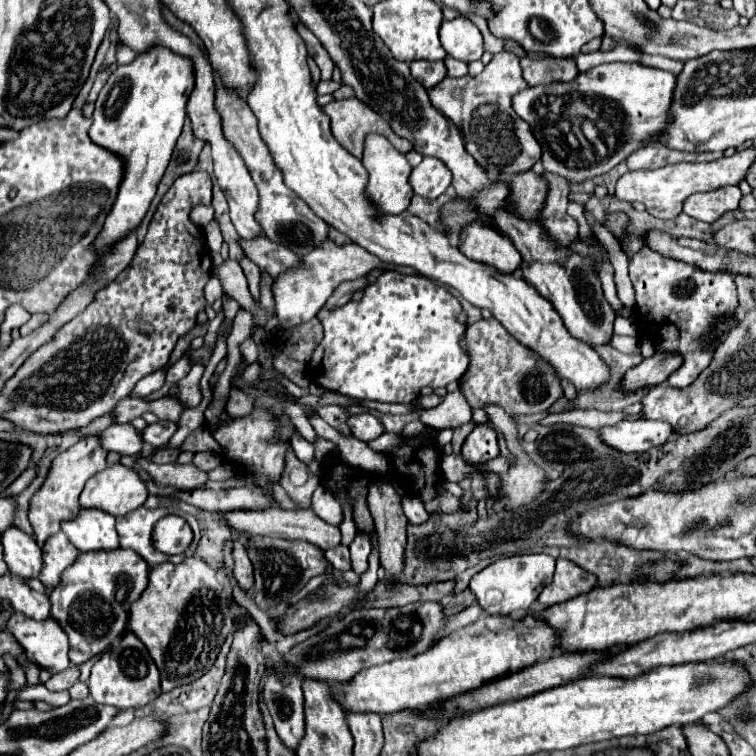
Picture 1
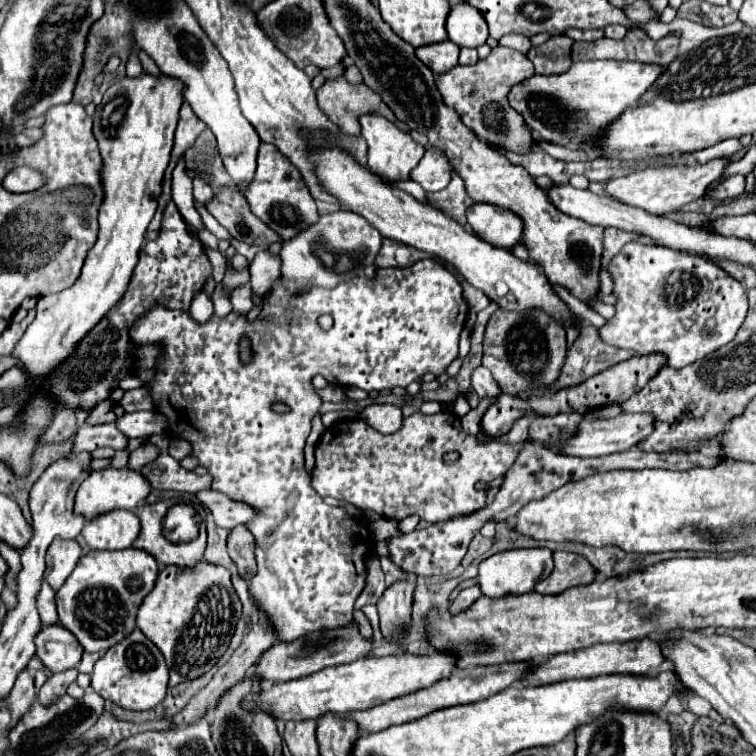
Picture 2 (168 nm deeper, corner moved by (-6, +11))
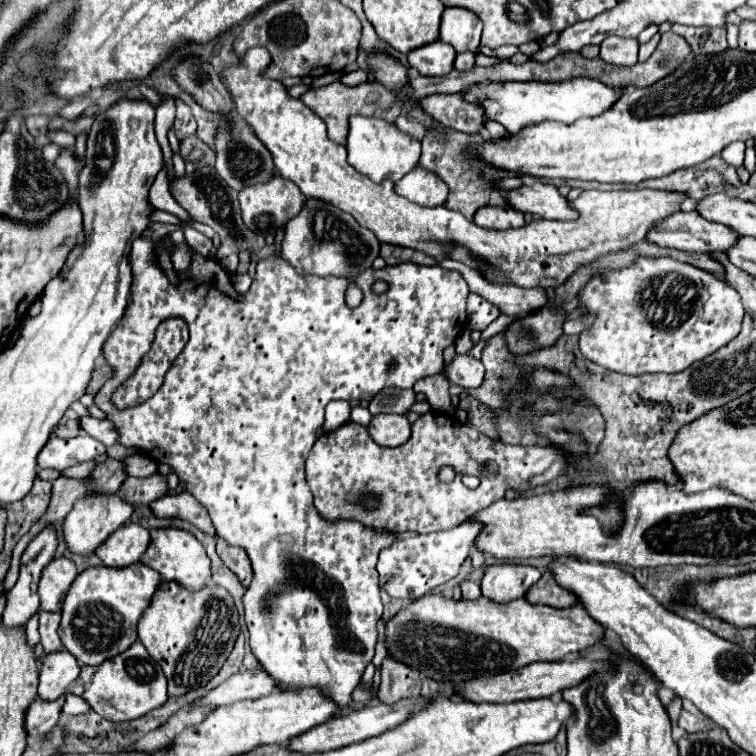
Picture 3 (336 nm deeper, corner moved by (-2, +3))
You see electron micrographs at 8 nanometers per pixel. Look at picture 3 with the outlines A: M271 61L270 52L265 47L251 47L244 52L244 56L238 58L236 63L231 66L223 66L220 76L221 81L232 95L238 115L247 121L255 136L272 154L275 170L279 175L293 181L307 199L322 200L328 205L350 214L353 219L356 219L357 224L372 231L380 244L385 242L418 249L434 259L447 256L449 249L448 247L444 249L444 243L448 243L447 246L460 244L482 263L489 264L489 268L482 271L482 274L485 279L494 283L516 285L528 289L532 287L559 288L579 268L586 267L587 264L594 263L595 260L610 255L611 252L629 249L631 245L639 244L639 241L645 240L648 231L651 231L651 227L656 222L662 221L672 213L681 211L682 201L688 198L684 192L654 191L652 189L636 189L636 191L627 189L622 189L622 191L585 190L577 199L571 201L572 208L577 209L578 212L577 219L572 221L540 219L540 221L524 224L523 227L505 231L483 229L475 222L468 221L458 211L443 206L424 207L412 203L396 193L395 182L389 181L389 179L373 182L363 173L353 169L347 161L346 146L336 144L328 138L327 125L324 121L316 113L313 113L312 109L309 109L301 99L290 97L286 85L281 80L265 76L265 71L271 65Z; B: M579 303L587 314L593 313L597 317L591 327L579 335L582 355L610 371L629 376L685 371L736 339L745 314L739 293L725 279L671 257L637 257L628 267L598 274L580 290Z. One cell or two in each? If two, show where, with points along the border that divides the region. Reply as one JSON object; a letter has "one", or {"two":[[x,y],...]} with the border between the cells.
{"A":"one","B":"one"}

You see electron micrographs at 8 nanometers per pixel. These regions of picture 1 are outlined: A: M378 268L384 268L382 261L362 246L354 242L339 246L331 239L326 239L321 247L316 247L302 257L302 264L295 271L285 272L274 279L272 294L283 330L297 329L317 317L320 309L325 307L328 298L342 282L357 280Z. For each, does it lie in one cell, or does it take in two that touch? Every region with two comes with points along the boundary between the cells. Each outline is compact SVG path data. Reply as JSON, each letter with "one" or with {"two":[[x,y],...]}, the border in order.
{"A":"one"}

